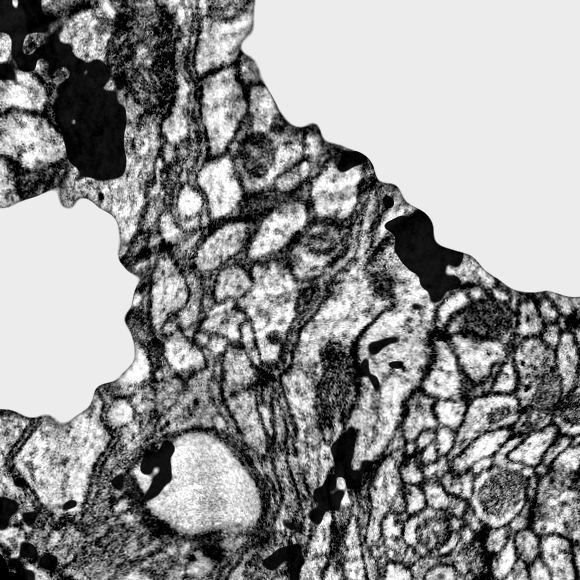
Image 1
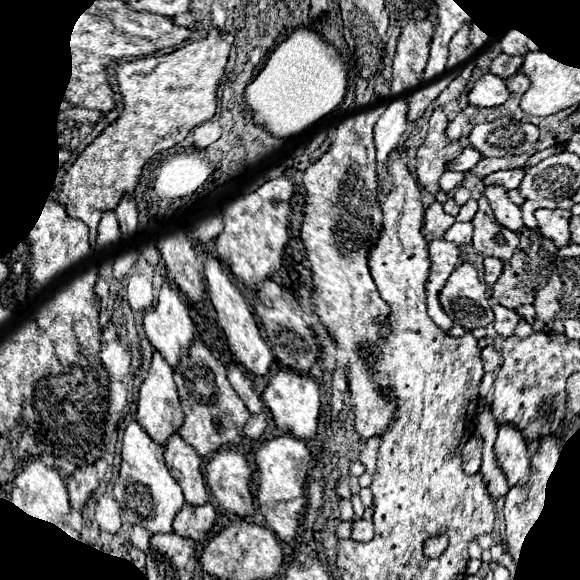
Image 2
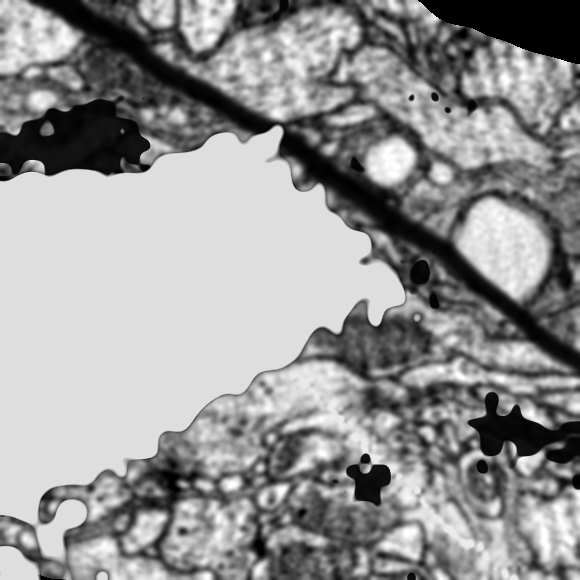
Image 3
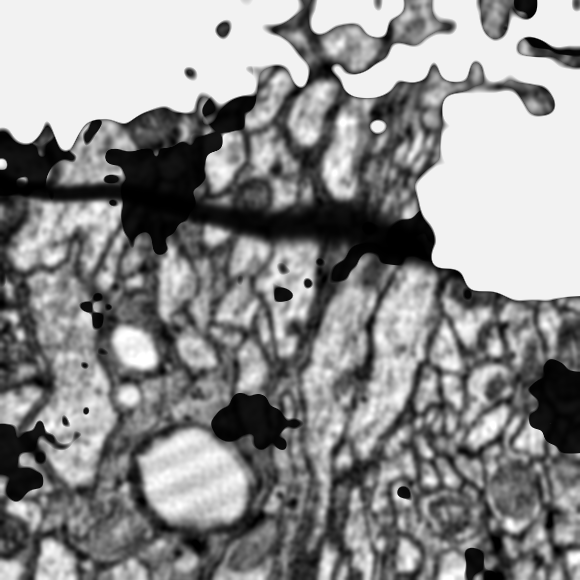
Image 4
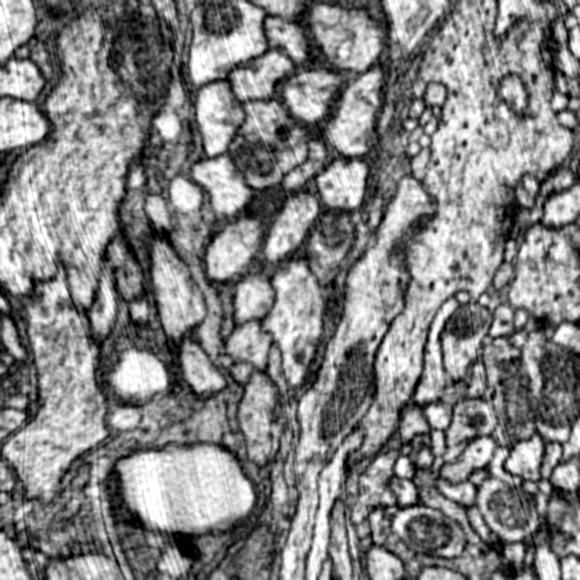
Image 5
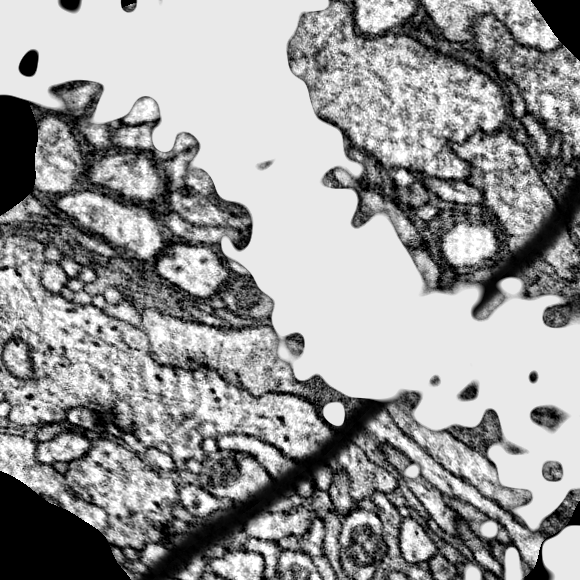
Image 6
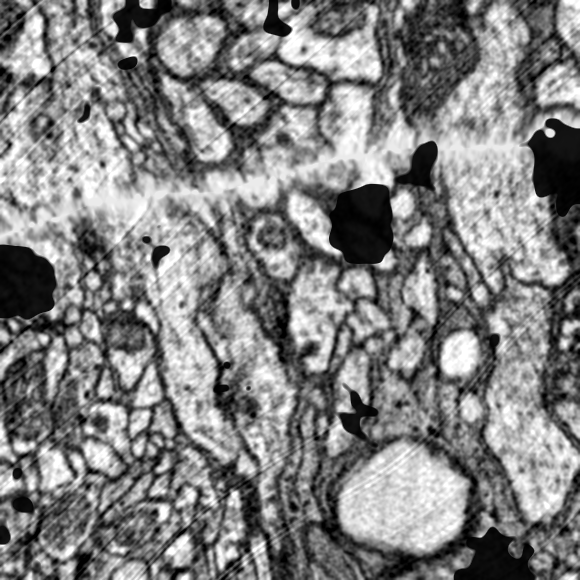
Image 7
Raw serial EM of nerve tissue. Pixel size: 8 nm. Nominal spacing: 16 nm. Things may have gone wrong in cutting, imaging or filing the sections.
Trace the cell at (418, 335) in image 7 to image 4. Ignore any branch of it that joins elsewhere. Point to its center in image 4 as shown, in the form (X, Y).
(196, 355)

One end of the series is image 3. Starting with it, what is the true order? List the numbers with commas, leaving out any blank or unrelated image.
3, 6, 5, 2, 1, 7, 4

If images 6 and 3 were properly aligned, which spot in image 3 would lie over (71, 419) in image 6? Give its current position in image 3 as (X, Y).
(140, 494)

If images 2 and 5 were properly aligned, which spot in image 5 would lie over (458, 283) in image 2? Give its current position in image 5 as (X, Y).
(453, 355)

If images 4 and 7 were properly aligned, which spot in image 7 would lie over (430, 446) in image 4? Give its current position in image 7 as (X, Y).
(157, 464)

